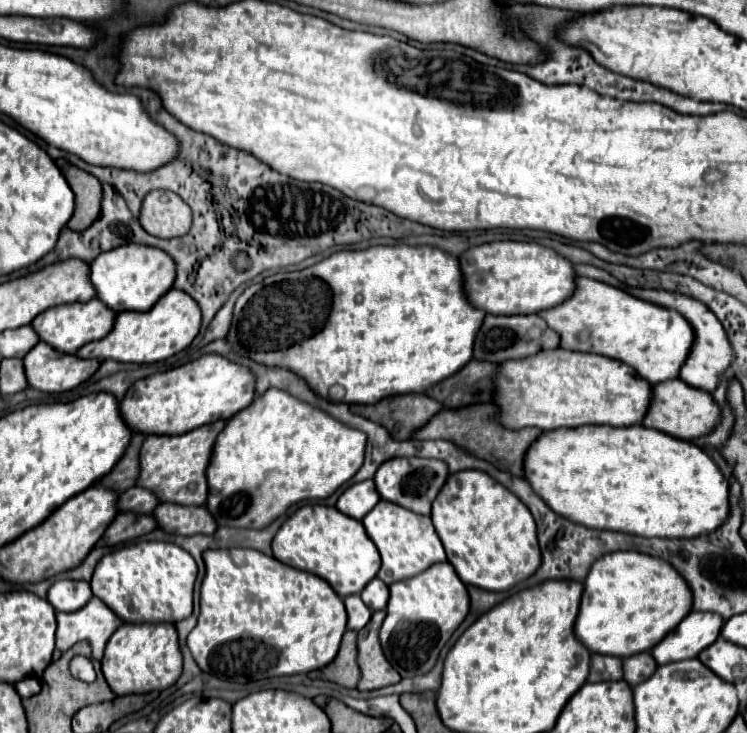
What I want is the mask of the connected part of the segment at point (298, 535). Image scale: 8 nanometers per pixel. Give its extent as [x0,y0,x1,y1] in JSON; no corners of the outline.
[273,505,381,597]

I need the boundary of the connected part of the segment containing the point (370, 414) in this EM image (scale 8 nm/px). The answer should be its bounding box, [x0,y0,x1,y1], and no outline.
[351,395,443,441]

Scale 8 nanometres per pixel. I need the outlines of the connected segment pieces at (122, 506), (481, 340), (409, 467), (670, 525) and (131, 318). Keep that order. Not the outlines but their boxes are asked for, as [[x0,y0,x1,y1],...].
[[119,487,159,513],[473,315,559,363],[373,457,449,515],[525,425,729,539],[75,291,201,363]]

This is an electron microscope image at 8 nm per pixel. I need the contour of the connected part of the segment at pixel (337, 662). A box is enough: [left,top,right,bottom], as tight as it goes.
[319,631,359,689]

